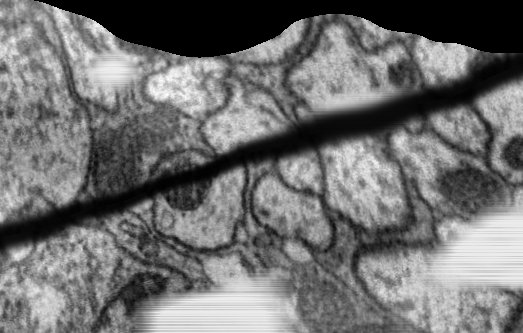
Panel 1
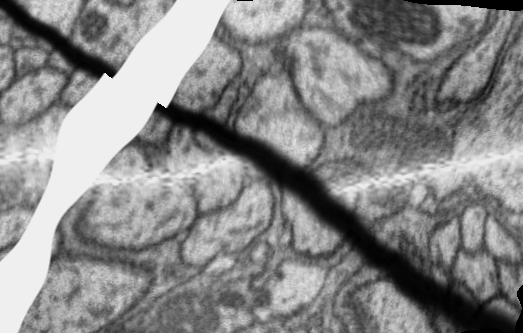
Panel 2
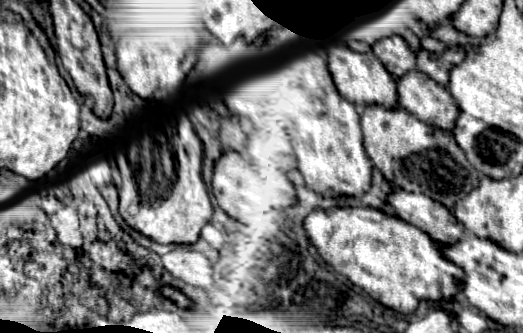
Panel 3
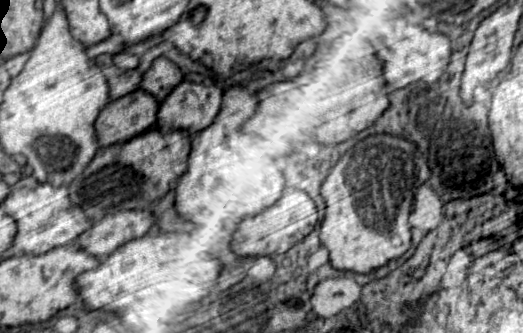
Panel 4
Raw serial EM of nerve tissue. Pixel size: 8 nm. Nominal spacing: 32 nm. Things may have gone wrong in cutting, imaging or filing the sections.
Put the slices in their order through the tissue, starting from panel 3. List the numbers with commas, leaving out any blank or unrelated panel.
3, 4, 1, 2

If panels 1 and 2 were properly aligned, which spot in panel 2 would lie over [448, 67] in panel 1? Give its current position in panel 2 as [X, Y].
[49, 13]

